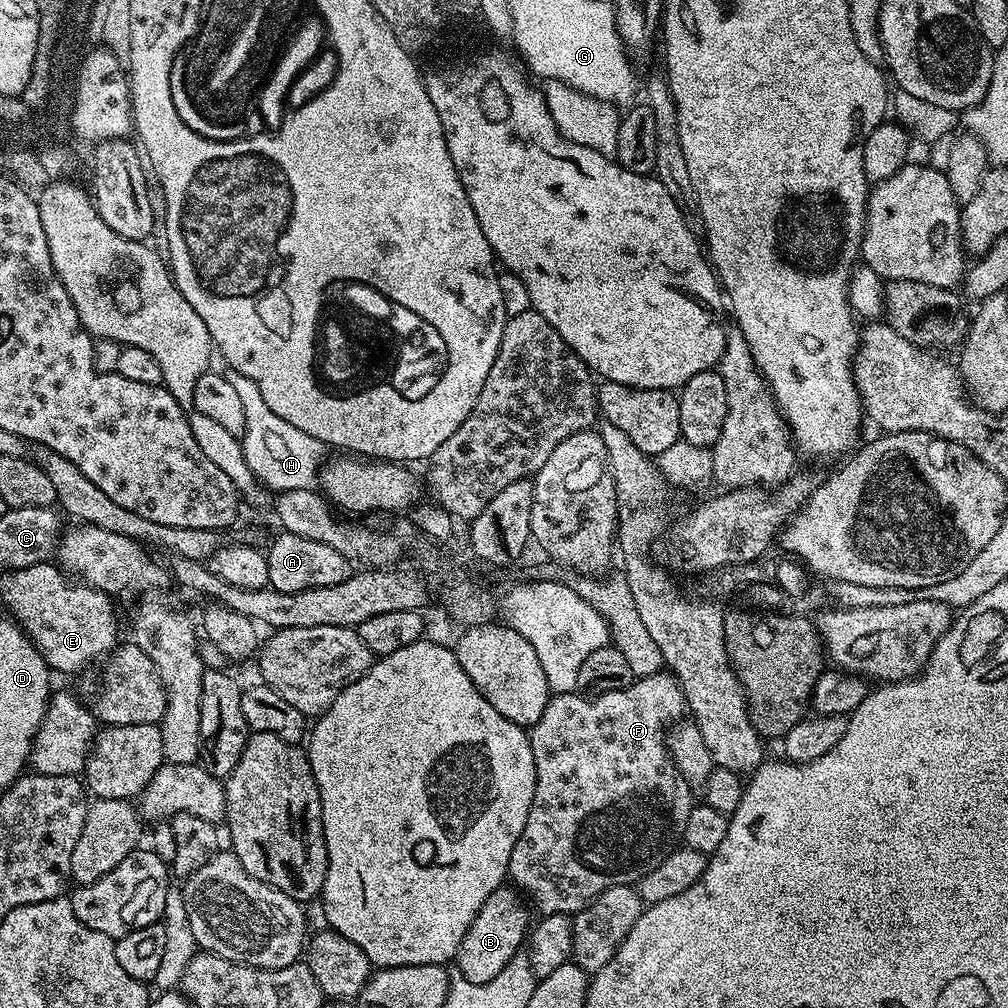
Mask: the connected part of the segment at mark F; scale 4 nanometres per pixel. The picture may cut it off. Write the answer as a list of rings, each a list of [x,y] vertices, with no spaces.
[[[667,670],[633,679],[628,688],[614,690],[610,694],[589,698],[575,690],[553,695],[549,699],[546,710],[542,710],[542,718],[538,718],[538,722],[532,725],[530,729],[534,770],[536,771],[534,798],[530,802],[530,814],[526,818],[526,826],[522,826],[522,834],[518,834],[518,838],[514,842],[514,850],[510,850],[510,862],[508,863],[508,876],[510,880],[513,880],[511,883],[521,893],[529,892],[533,902],[541,908],[541,913],[544,916],[553,916],[559,912],[578,913],[610,886],[635,885],[637,880],[642,879],[647,872],[658,867],[671,854],[672,849],[681,843],[686,830],[686,818],[690,818],[690,810],[694,807],[694,800],[688,796],[668,796],[670,748],[666,743],[666,733],[670,726],[675,725],[683,717],[680,715],[685,715],[685,712],[684,691],[680,688],[680,683],[677,682],[675,676]]]

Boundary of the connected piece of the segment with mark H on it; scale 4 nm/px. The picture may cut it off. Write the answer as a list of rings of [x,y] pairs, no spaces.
[[[229,368],[223,373],[229,384],[236,386],[241,395],[246,417],[246,430],[241,437],[241,444],[247,465],[257,480],[272,492],[315,487],[326,456],[325,445],[274,414],[253,379]]]

